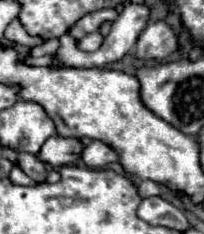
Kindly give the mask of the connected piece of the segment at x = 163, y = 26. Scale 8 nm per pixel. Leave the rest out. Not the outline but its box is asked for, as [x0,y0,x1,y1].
[137,21,179,61]

